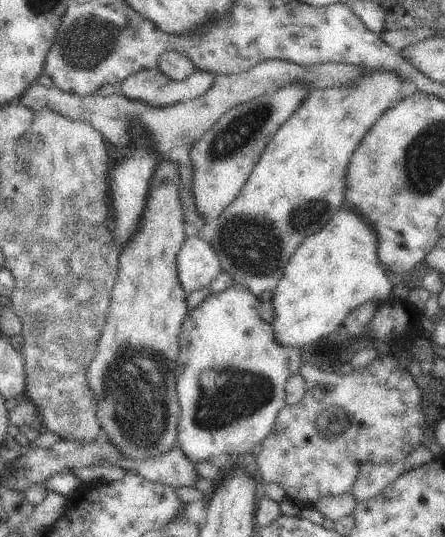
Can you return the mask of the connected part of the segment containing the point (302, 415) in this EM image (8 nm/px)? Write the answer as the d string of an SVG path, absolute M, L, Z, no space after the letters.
M392 355L377 356L365 368L352 370L348 376L336 371L326 372L304 363L299 368L305 380L304 396L293 405L285 404L272 432L258 444L255 451L264 484L276 482L284 488L286 498L299 508L312 508L322 497L333 497L348 492L362 465L395 463L404 460L422 442L424 414L420 406L422 391L414 377L398 368Z

